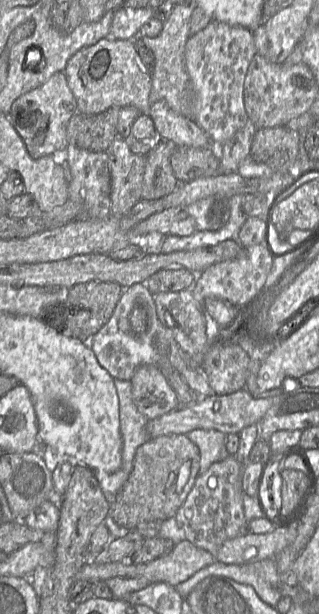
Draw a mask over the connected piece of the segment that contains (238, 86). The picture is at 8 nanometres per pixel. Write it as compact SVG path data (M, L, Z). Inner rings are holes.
M212 20L203 30L196 33L195 35L191 35L188 39L186 46L185 46L185 65L186 69L192 84L192 88L194 91L194 98L193 98L193 120L201 129L203 129L207 135L210 137L212 143L216 147L221 147L224 142L232 138L240 129L242 129L246 123L249 121L248 115L246 113L244 107L244 95L243 95L243 88L244 88L244 81L245 76L249 67L250 62L253 58L257 55L253 32L236 25L229 25L224 22L220 22L217 20Z

